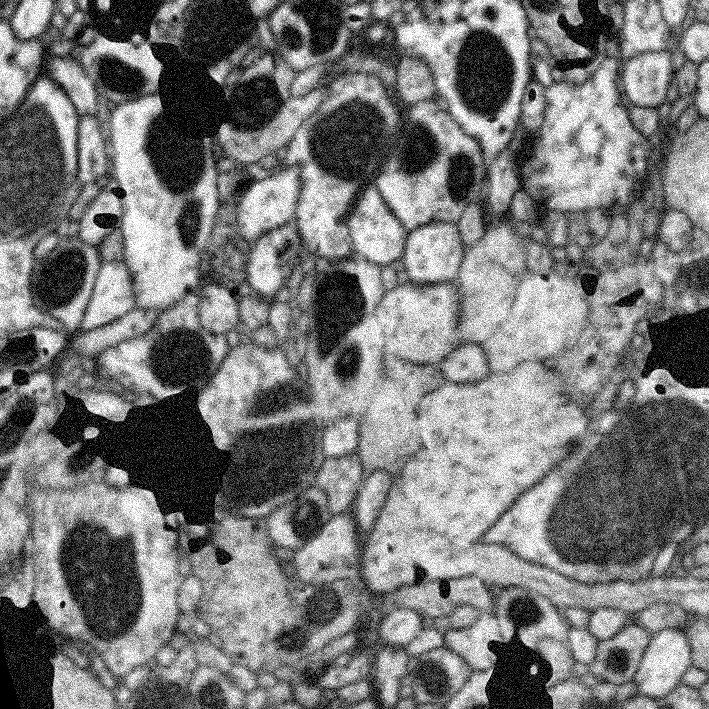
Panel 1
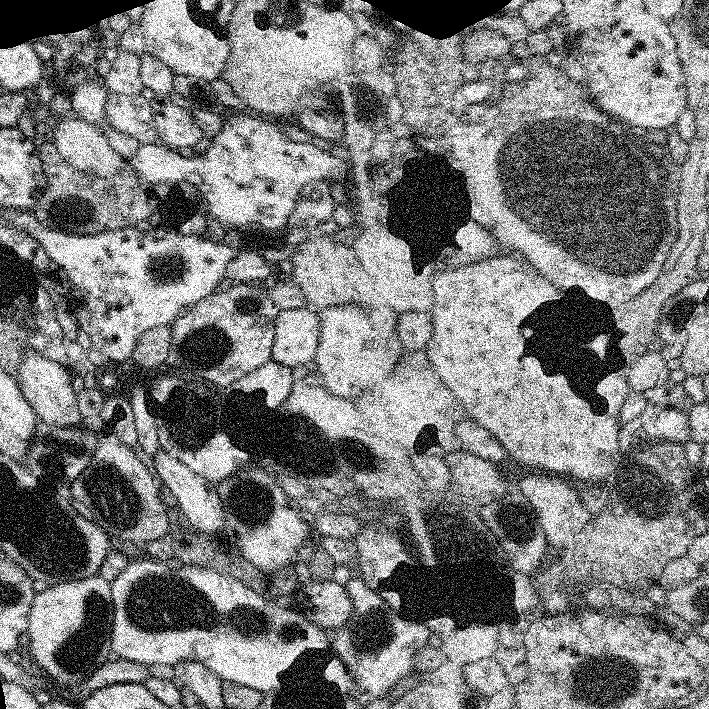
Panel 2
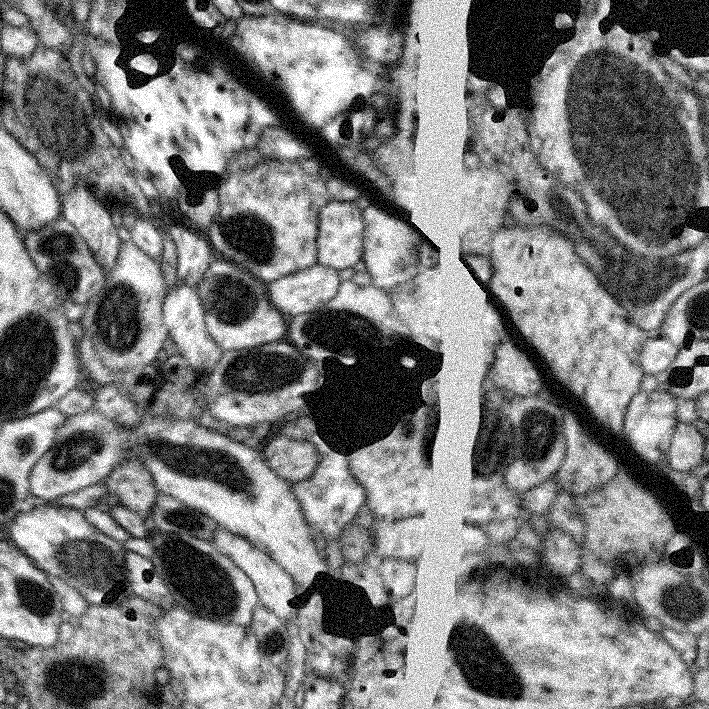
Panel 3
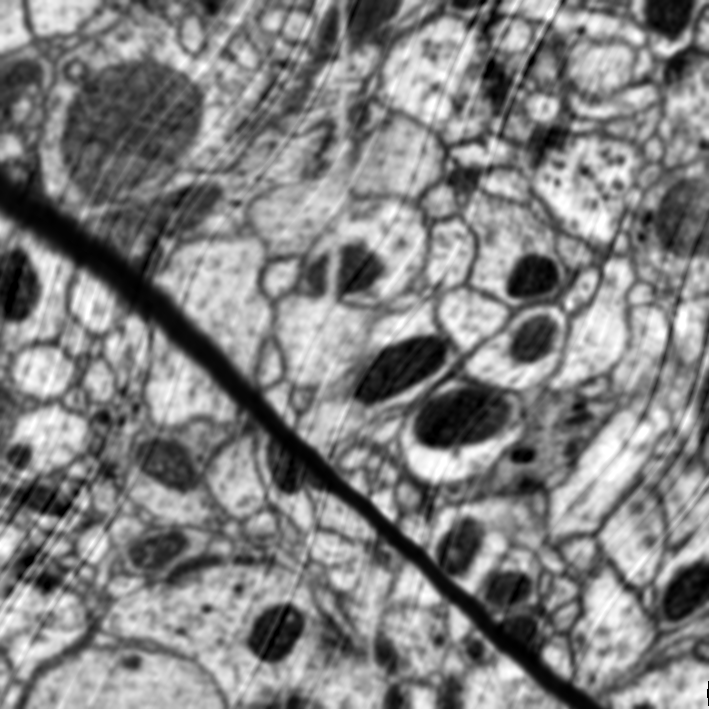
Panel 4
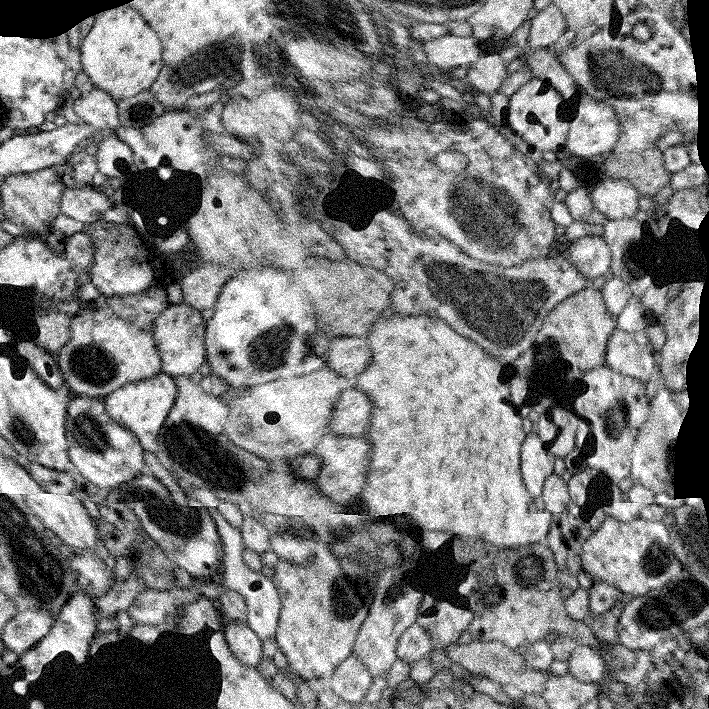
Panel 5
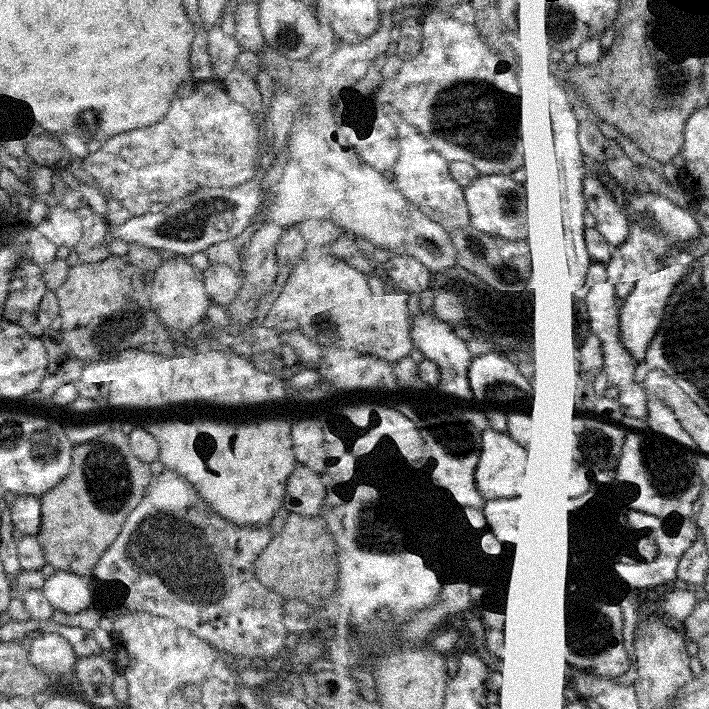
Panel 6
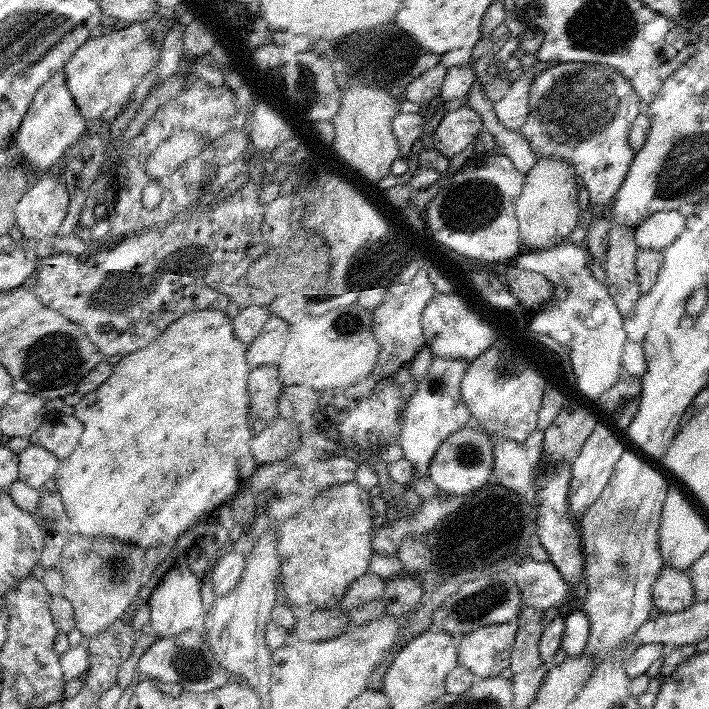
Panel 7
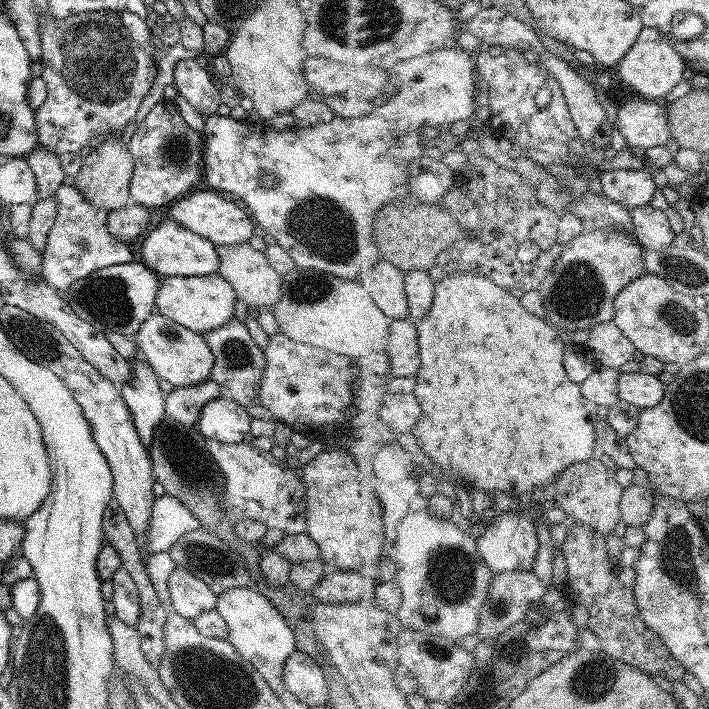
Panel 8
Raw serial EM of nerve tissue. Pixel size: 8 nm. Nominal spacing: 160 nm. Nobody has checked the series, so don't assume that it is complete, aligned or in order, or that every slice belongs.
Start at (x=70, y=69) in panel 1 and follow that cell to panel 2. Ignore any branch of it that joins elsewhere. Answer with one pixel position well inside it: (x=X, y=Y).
(x=123, y=671)

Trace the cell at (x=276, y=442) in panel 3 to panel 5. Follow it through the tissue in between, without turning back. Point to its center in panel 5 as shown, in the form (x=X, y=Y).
(x=247, y=647)

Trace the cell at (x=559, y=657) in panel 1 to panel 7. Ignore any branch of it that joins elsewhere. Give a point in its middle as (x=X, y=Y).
(x=47, y=357)

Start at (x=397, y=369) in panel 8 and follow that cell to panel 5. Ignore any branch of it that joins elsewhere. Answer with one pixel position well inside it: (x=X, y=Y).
(x=343, y=475)

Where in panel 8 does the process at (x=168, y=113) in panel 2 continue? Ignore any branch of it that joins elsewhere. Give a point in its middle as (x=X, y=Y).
(x=196, y=86)

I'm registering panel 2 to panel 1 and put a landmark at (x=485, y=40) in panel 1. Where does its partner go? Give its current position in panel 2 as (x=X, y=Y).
(x=132, y=272)

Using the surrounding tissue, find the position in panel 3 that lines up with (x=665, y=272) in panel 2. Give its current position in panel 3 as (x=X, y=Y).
(x=699, y=256)

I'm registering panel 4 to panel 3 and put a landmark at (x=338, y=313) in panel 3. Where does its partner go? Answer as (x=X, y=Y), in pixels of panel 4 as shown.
(x=413, y=344)

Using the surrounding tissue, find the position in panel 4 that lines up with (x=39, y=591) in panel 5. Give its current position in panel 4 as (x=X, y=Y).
(x=651, y=516)

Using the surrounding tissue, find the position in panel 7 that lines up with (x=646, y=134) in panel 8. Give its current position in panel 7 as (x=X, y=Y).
(x=50, y=218)

